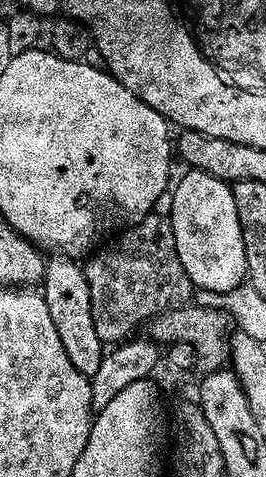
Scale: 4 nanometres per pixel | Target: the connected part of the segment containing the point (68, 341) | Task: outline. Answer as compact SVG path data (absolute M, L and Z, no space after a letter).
M55 257L47 263L45 278L42 283L42 293L48 306L52 322L59 331L60 342L64 345L64 351L68 353L68 359L80 374L93 378L100 370L100 362L104 362L107 349L100 342L96 332L96 324L92 315L91 290L85 269L69 257Z

